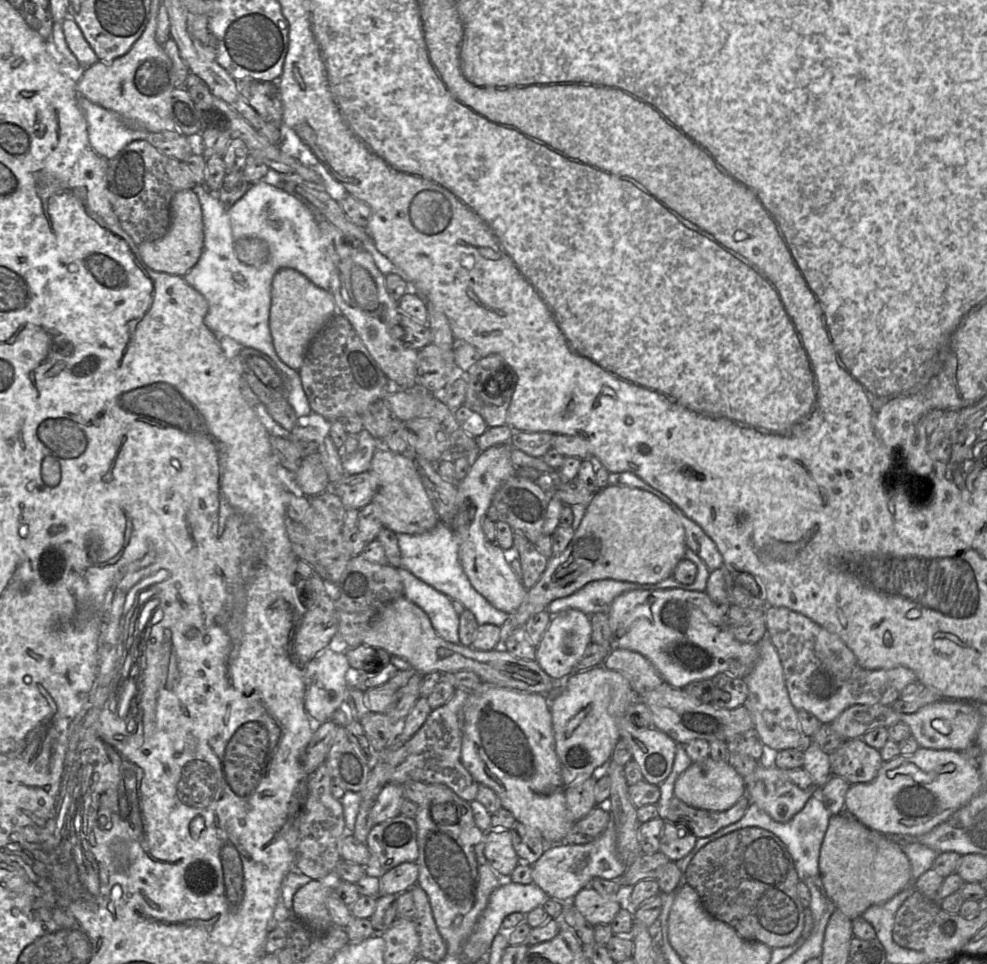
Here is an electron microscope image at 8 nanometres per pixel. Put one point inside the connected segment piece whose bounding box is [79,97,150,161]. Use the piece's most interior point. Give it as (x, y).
(108, 133)

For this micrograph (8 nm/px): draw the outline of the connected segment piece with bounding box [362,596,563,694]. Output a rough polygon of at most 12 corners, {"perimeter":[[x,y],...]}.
{"perimeter":[[405,596],[373,618],[362,644],[421,675],[472,671],[485,684],[548,693],[557,681],[503,647],[444,640]]}

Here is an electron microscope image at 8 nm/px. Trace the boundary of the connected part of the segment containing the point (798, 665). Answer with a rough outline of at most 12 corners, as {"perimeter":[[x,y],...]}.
{"perimeter":[[767,606],[793,706],[821,724],[890,706],[909,668],[866,670],[834,633]]}

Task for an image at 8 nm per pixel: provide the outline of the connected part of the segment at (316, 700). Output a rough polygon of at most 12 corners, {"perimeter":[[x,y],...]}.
{"perimeter":[[328,646],[310,662],[304,707],[324,723],[344,701],[350,665]]}

